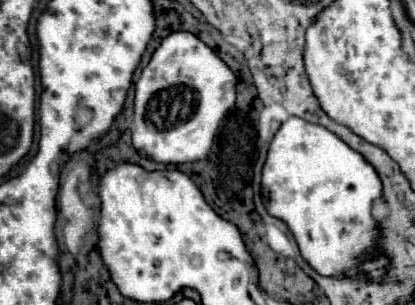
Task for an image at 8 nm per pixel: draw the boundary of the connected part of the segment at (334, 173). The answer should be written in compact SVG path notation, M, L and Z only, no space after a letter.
M290 116L268 148L268 158L262 168L262 184L266 188L266 210L270 216L286 222L290 232L294 234L302 258L322 276L352 276L358 272L366 272L370 280L382 280L386 272L388 260L380 256L378 260L356 260L366 250L376 246L378 230L376 220L372 218L372 202L380 198L382 184L376 170L346 142L342 142L336 134L326 130L324 126L306 122L302 118Z

